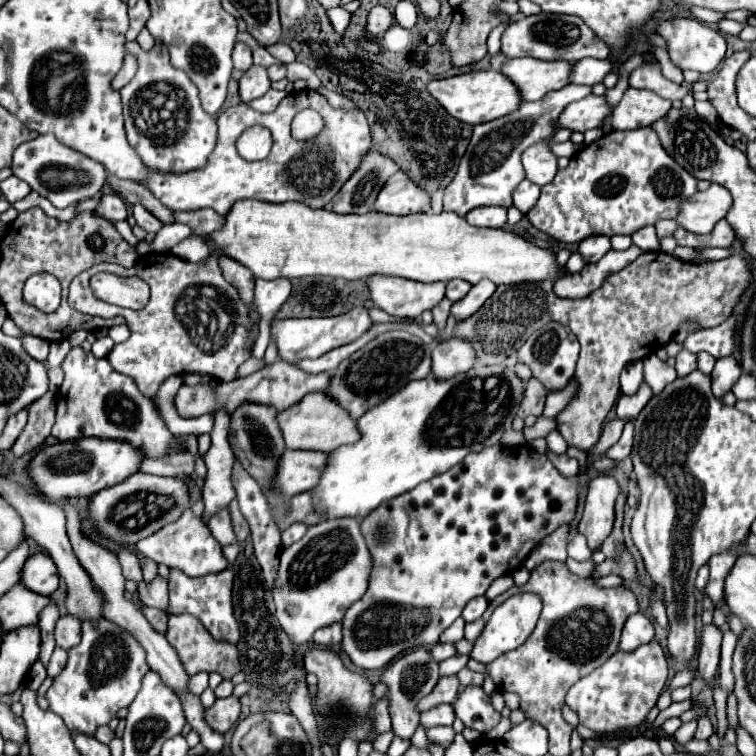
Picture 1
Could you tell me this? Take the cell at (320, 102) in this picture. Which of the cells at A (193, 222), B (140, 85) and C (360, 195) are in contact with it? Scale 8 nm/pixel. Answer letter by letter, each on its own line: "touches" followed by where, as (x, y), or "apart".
A: touches (201, 209)
B: touches (199, 167)
C: touches (349, 177)

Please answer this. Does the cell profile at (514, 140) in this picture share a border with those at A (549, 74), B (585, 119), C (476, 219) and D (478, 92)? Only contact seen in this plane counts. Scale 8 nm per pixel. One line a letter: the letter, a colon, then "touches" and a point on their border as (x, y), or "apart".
A: touches (547, 93)
B: touches (565, 107)
C: touches (486, 205)
D: touches (501, 117)

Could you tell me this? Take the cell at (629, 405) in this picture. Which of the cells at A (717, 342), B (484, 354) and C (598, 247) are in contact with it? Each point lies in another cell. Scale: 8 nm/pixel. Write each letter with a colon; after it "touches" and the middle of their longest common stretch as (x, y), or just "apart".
A: apart
B: touches (615, 401)
C: apart

